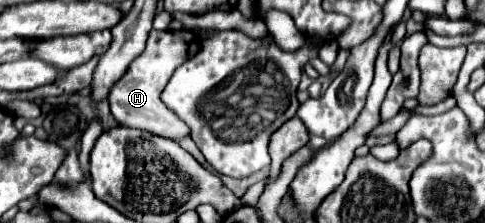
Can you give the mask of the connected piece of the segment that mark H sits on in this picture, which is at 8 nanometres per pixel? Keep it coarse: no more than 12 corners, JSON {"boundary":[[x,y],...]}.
{"boundary":[[151,31],[109,95],[123,127],[173,141],[191,131],[165,103],[173,71],[201,39]]}

